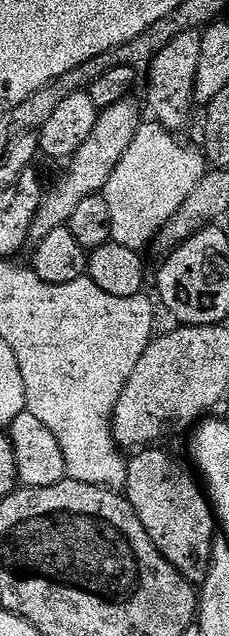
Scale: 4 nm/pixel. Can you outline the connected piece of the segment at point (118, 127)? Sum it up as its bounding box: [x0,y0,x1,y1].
[28,97,142,241]

